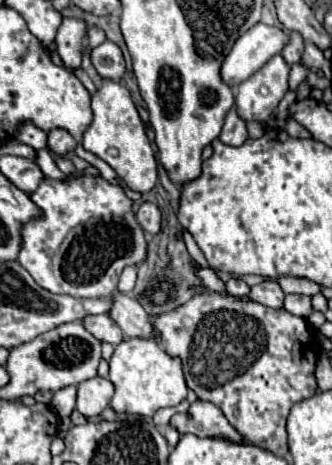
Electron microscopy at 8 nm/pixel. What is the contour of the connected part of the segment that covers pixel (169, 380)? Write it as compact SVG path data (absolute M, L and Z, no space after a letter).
M124 338L110 358L108 378L116 386L112 398L112 408L116 412L154 416L160 408L178 406L188 394L180 358L174 358L162 350L154 338Z

